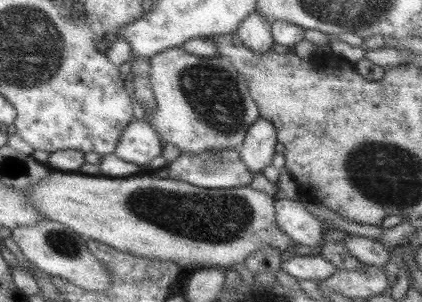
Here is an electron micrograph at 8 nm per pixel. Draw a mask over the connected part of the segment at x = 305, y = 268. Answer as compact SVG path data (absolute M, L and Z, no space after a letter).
M300 252L290 258L286 258L281 268L284 269L287 274L295 276L298 280L321 280L324 281L332 274L338 271L338 268L333 266L327 258L321 256L317 252Z

